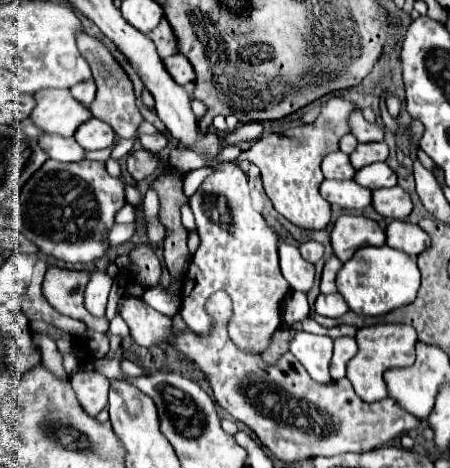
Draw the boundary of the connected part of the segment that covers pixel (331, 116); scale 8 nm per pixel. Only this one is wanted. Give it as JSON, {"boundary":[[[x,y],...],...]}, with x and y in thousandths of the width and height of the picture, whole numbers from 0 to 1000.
{"boundary":[[[738,207],[720,229],[707,254],[689,267],[671,267],[658,276],[644,276],[631,288],[596,288],[573,297],[551,323],[538,325],[520,344],[531,350],[536,342],[551,342],[578,357],[582,387],[587,387],[587,408],[596,425],[604,429],[609,447],[631,459],[644,476],[671,489],[720,489],[733,476],[733,434],[711,421],[707,400],[720,387],[720,374],[711,365],[716,335],[751,323],[756,297],[778,284],[773,250],[782,237],[791,237],[791,220],[760,212],[760,207]]]}

